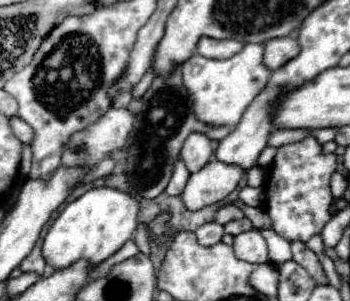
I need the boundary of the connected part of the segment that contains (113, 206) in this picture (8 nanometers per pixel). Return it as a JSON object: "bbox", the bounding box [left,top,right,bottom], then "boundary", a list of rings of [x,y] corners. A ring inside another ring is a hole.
{"bbox":[43,188,139,270],"boundary":[[[93,188],[81,198],[69,202],[51,224],[43,240],[43,258],[55,270],[65,270],[77,260],[87,260],[89,266],[99,266],[113,256],[133,234],[137,226],[139,202],[115,188]]]}

